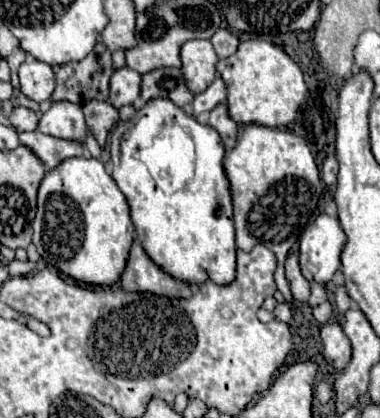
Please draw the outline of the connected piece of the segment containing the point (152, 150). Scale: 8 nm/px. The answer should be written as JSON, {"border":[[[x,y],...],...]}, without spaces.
{"border":[[[158,97],[136,109],[132,119],[120,121],[114,127],[110,135],[110,155],[114,163],[112,179],[128,199],[136,235],[148,255],[152,255],[164,271],[176,275],[176,279],[188,279],[192,285],[200,285],[204,279],[232,283],[232,275],[236,275],[236,243],[232,193],[222,165],[224,143],[220,133],[210,125],[202,125],[194,115],[184,113],[174,101]]]}

